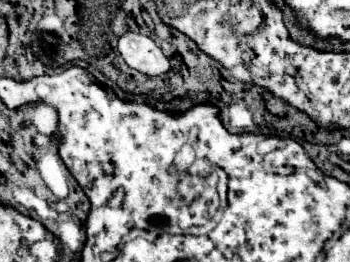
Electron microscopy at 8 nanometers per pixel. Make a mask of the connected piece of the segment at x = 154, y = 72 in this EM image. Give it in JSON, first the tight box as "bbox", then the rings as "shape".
{"bbox":[120,32,170,76],"shape":[[[126,32],[120,38],[122,38],[122,50],[124,50],[122,58],[130,68],[146,76],[158,76],[170,70],[168,58],[148,36]]]}

